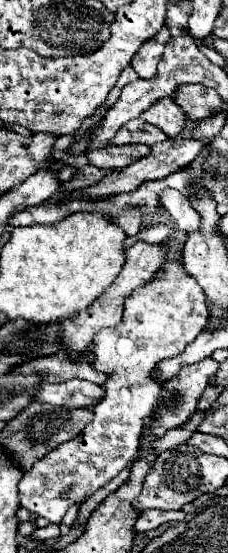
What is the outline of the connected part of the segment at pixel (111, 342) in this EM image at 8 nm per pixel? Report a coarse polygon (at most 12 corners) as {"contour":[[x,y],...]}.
{"contour":[[177,260],[87,348],[95,420],[23,474],[21,506],[59,524],[135,456],[161,360],[207,326]]}

